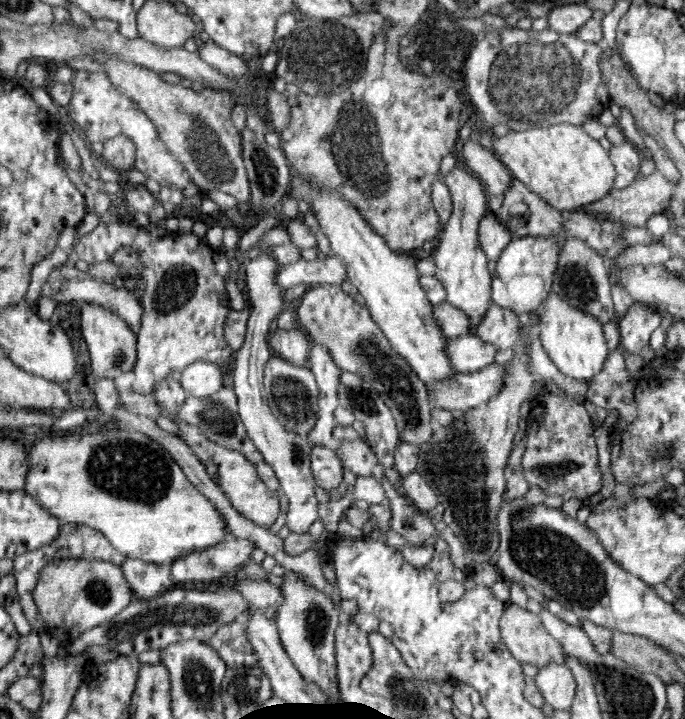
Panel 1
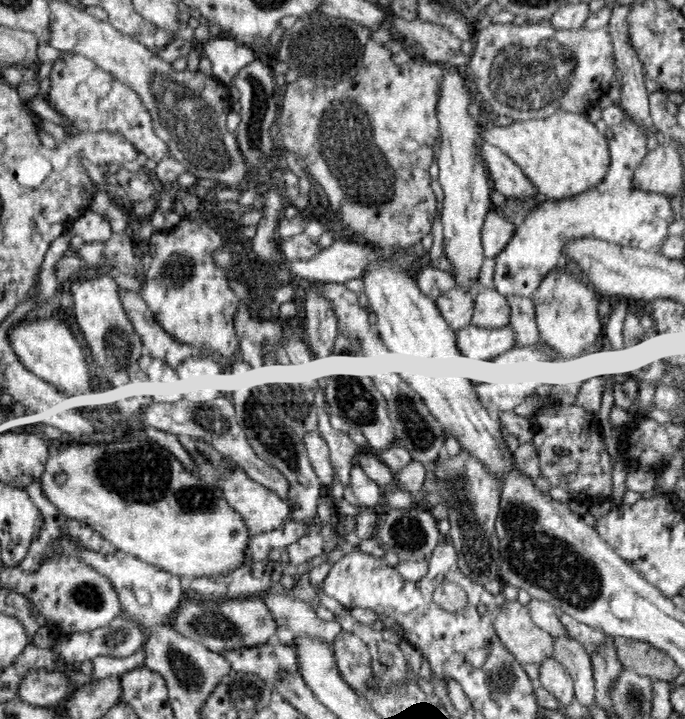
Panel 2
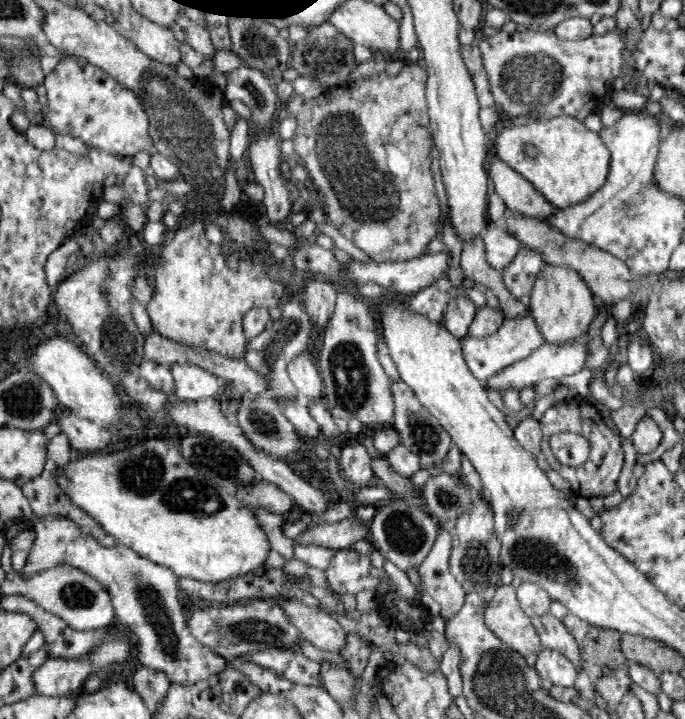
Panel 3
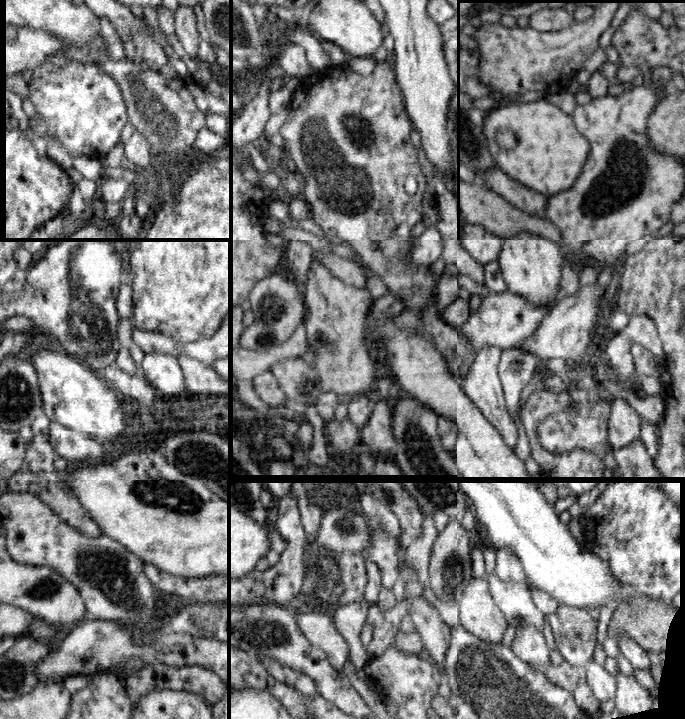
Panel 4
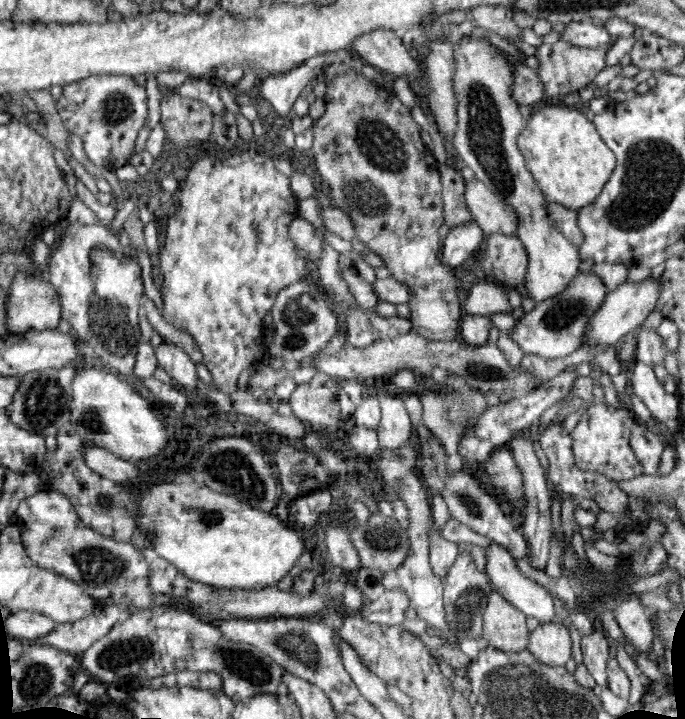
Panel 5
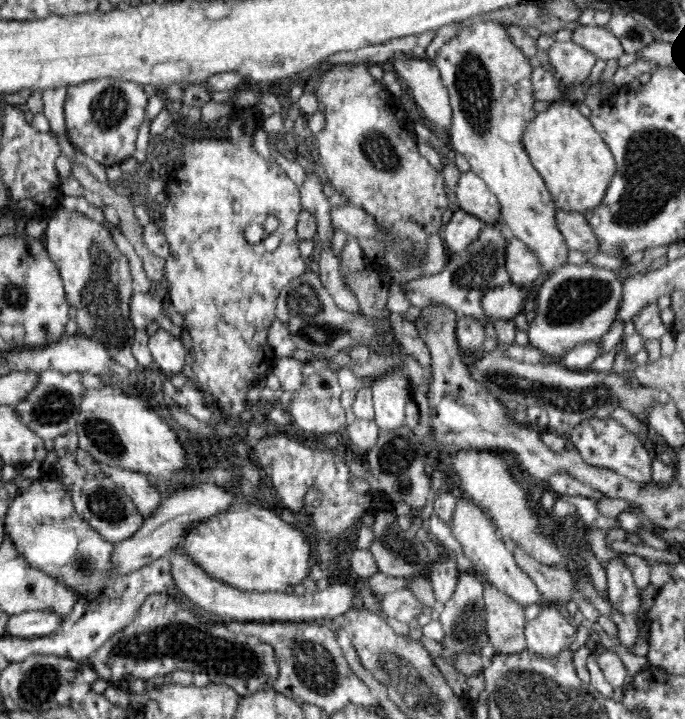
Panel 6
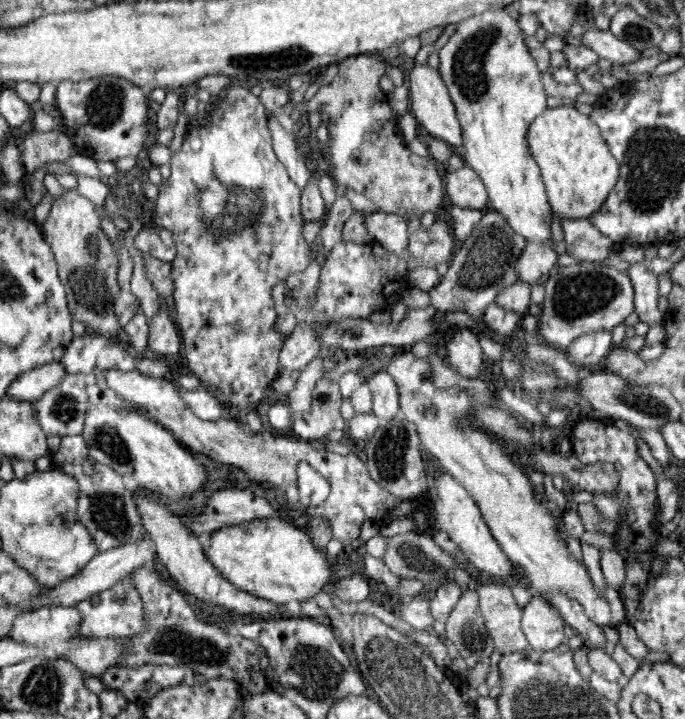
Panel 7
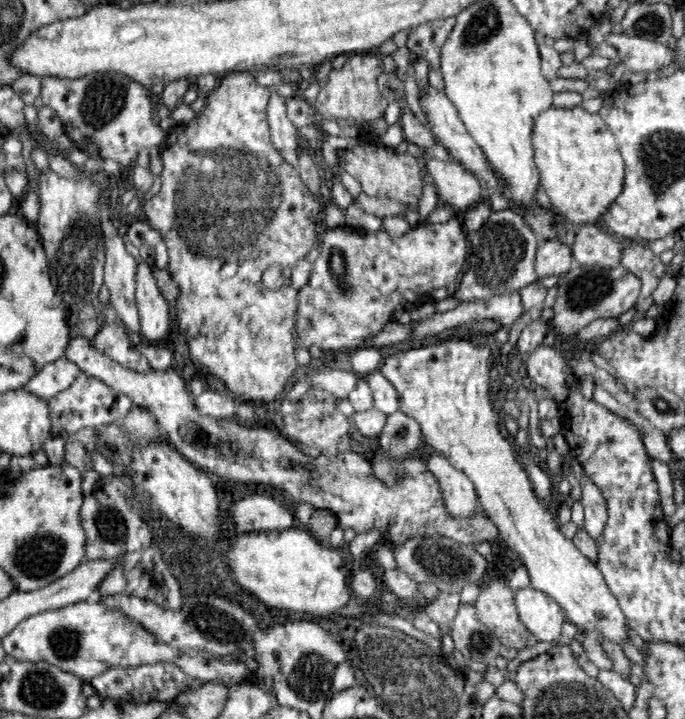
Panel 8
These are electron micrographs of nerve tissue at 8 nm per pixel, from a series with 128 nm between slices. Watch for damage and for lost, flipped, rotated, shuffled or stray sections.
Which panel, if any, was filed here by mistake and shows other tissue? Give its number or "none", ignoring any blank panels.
none

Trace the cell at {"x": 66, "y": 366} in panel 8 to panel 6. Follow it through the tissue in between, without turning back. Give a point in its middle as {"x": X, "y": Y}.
{"x": 12, "y": 389}

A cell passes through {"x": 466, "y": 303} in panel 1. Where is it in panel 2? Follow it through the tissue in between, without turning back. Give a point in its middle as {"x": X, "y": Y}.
{"x": 466, "y": 198}

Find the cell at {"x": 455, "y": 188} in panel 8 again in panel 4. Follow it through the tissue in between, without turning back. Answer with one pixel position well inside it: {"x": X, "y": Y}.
{"x": 478, "y": 205}

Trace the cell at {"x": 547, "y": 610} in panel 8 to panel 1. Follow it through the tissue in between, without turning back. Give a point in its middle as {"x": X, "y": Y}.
{"x": 558, "y": 685}

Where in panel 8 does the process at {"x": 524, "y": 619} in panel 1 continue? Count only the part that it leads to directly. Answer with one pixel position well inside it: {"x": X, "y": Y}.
{"x": 497, "y": 607}

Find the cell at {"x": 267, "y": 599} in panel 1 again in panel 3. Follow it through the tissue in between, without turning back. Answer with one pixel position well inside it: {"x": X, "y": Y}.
{"x": 325, "y": 633}

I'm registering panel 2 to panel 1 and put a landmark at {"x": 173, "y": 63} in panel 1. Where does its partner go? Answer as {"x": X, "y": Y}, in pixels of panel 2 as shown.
{"x": 172, "y": 54}

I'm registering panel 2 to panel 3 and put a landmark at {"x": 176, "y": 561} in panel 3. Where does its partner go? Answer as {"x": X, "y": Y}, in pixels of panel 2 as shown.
{"x": 176, "y": 565}

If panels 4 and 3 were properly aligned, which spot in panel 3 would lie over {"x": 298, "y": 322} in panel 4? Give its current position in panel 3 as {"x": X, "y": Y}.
{"x": 317, "y": 336}

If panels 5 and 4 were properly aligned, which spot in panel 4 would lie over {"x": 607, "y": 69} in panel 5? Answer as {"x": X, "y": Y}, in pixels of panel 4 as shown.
{"x": 582, "y": 57}

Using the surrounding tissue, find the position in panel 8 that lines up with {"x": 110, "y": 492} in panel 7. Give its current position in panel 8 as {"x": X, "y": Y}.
{"x": 108, "y": 493}

